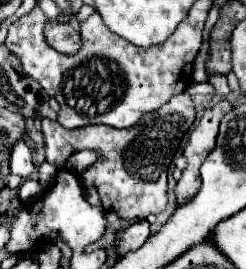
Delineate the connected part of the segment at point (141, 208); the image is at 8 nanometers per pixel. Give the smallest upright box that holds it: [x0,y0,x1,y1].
[43,92,195,252]

